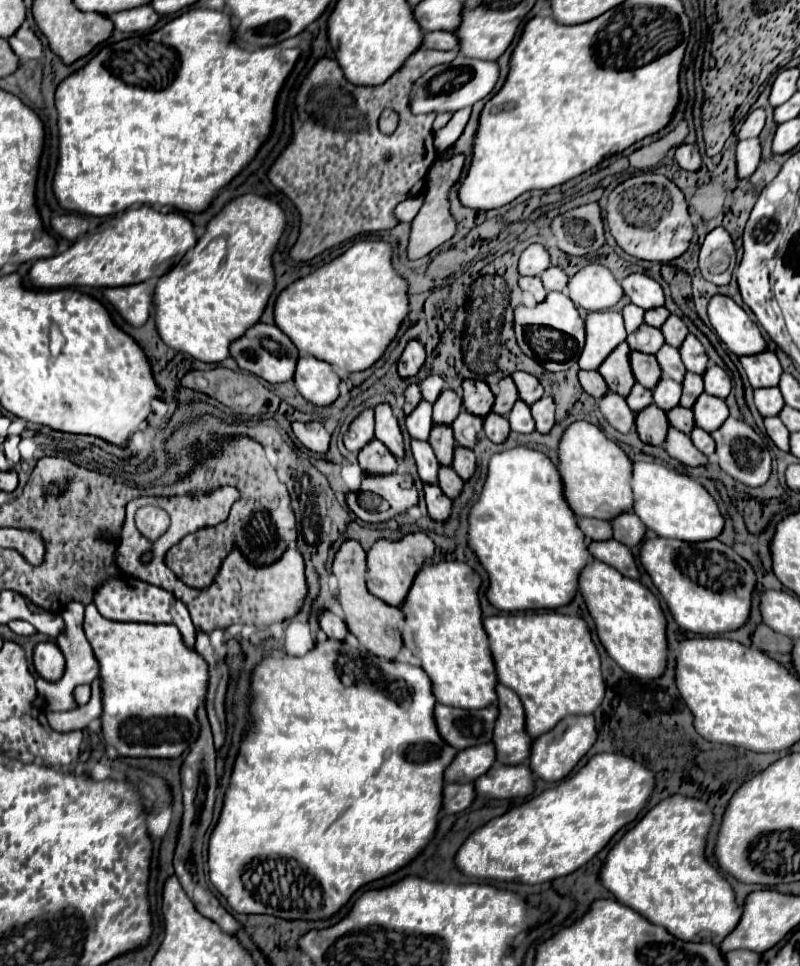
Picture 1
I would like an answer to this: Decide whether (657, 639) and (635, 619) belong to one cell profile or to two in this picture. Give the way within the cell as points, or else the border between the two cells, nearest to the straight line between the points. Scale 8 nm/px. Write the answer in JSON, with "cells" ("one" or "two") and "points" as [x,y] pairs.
{"cells":"one","points":[[653,622]]}

